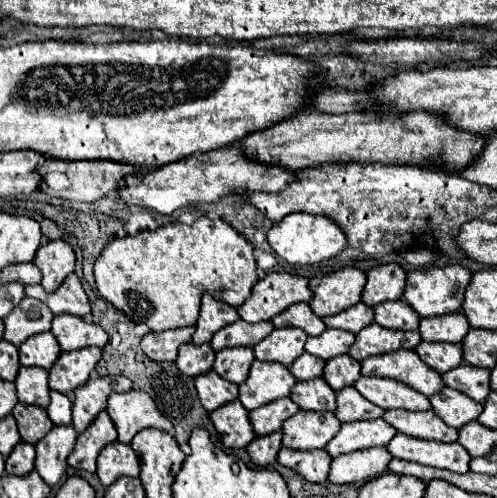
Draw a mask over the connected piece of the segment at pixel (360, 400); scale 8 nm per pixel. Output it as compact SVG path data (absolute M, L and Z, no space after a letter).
M344 387L336 393L336 411L334 415L342 421L342 423L350 423L350 421L360 421L360 419L378 419L382 417L384 409L372 405L370 401L366 401L354 387Z

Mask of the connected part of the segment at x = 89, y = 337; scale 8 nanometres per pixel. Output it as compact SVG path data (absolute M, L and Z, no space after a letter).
M56 315L52 321L52 333L62 351L76 351L84 347L104 347L108 343L106 331L96 323L86 323L76 315Z

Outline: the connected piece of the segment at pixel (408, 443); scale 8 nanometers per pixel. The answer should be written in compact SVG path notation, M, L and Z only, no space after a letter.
M398 433L386 449L392 453L392 457L402 461L412 461L436 469L448 469L454 473L468 473L470 455L464 451L458 443L432 443L432 441L420 441L412 439L408 435Z

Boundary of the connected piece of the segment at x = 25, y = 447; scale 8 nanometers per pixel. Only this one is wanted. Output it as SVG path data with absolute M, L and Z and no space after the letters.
M18 443L10 457L6 459L6 473L10 475L26 475L34 469L34 445Z

